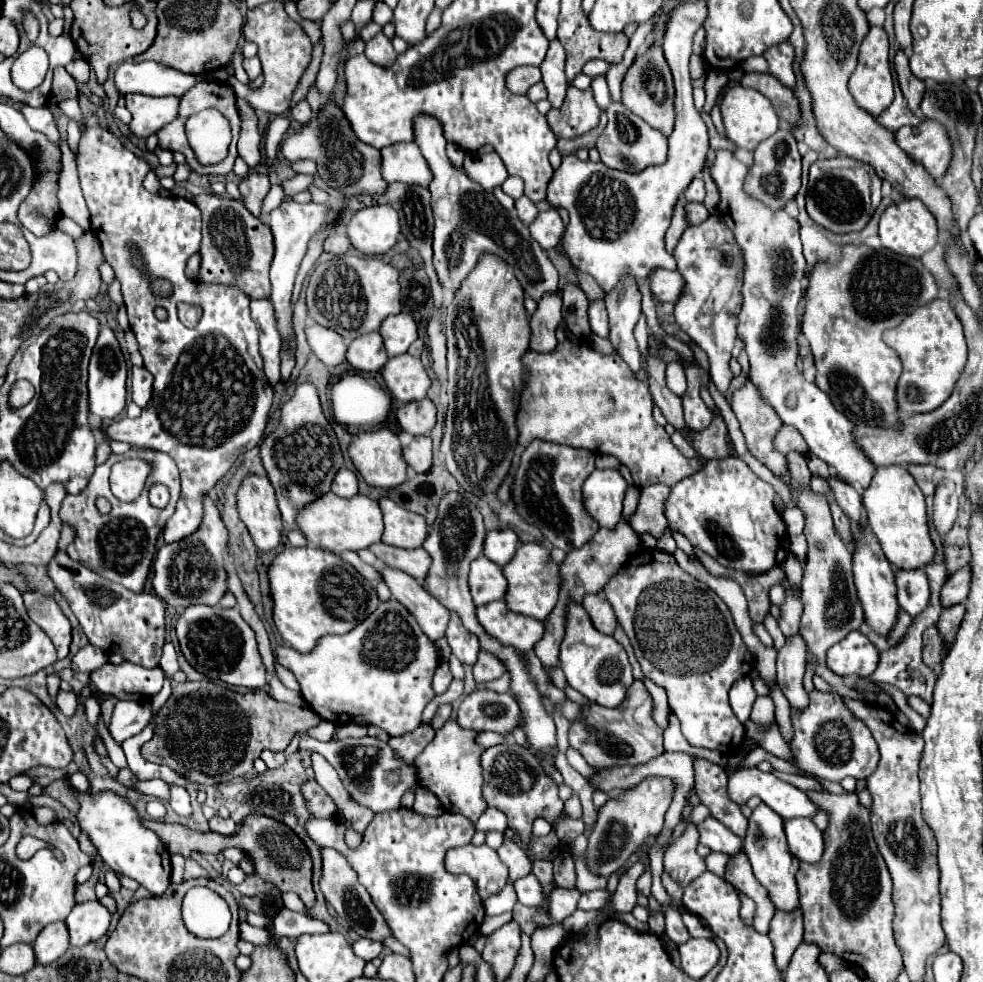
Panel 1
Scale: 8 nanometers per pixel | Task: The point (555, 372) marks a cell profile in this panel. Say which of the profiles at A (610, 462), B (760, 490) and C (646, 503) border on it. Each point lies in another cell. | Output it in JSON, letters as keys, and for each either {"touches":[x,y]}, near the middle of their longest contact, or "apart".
{"A":{"touches":[613,456]},"B":{"touches":[692,474]},"C":{"touches":[656,483]}}

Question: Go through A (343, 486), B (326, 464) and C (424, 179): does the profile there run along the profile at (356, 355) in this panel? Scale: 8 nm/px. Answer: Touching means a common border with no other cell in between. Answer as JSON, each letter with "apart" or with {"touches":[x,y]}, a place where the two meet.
{"A":"apart","B":"apart","C":"apart"}

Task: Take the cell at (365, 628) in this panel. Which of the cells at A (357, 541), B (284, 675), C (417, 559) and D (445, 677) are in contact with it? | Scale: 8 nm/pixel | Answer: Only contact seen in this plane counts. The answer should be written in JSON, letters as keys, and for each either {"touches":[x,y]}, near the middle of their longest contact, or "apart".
{"A":"apart","B":{"touches":[290,671]},"C":"apart","D":{"touches":[433,677]}}

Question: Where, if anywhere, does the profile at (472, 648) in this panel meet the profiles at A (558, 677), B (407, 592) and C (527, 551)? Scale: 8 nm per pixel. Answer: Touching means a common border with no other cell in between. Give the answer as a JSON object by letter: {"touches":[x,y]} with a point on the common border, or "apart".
{"A":"apart","B":{"touches":[447,624]},"C":"apart"}

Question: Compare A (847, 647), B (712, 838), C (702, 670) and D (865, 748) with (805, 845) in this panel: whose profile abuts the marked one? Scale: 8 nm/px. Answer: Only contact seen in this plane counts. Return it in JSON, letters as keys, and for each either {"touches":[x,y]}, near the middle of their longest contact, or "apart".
{"A":"apart","B":"apart","C":"apart","D":"apart"}

